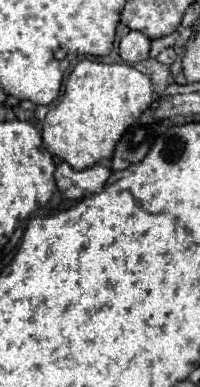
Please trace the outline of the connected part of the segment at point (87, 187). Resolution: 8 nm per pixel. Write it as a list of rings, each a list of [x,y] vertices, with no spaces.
[[[61,162],[55,170],[55,182],[63,198],[81,200],[89,194],[97,194],[103,190],[105,182],[111,176],[111,168],[107,164],[97,164],[87,170],[73,170],[67,162]]]

